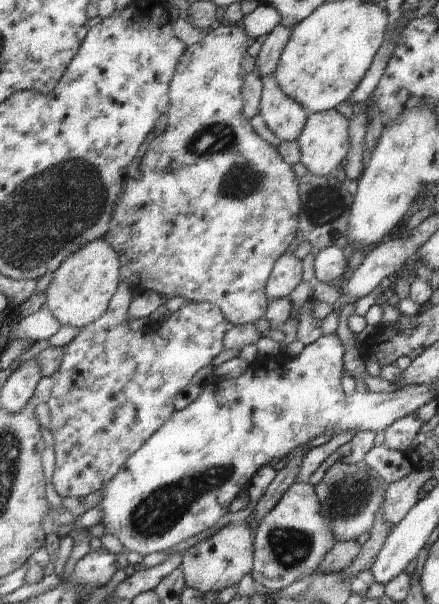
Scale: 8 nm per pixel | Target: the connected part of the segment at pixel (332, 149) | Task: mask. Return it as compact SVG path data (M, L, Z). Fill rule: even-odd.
M336 109L308 113L306 122L296 138L300 152L299 163L314 176L334 173L348 152L348 122Z

